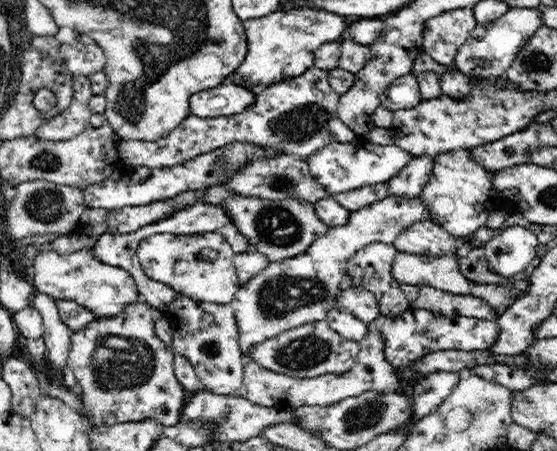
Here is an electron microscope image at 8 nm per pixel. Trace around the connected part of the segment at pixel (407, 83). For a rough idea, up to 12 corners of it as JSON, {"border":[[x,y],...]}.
{"border":[[417,77],[396,80],[381,107],[409,109],[423,100]]}

